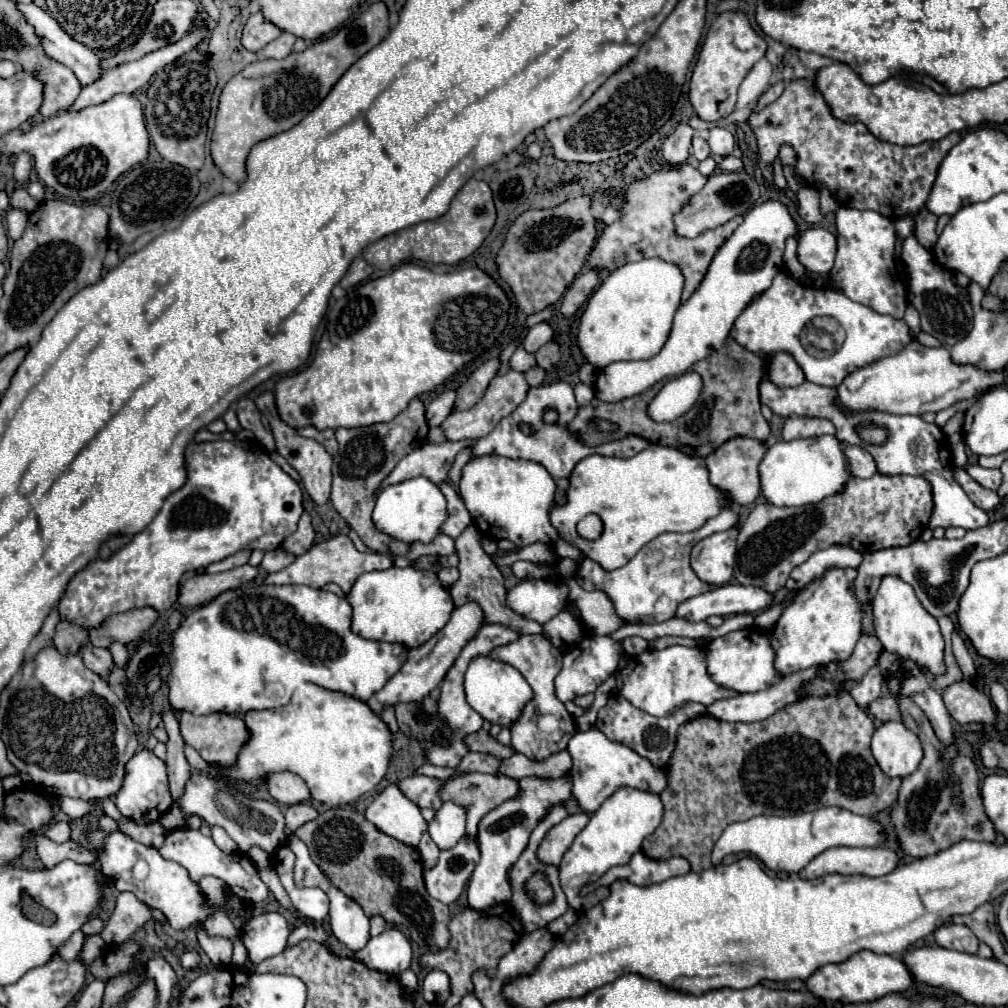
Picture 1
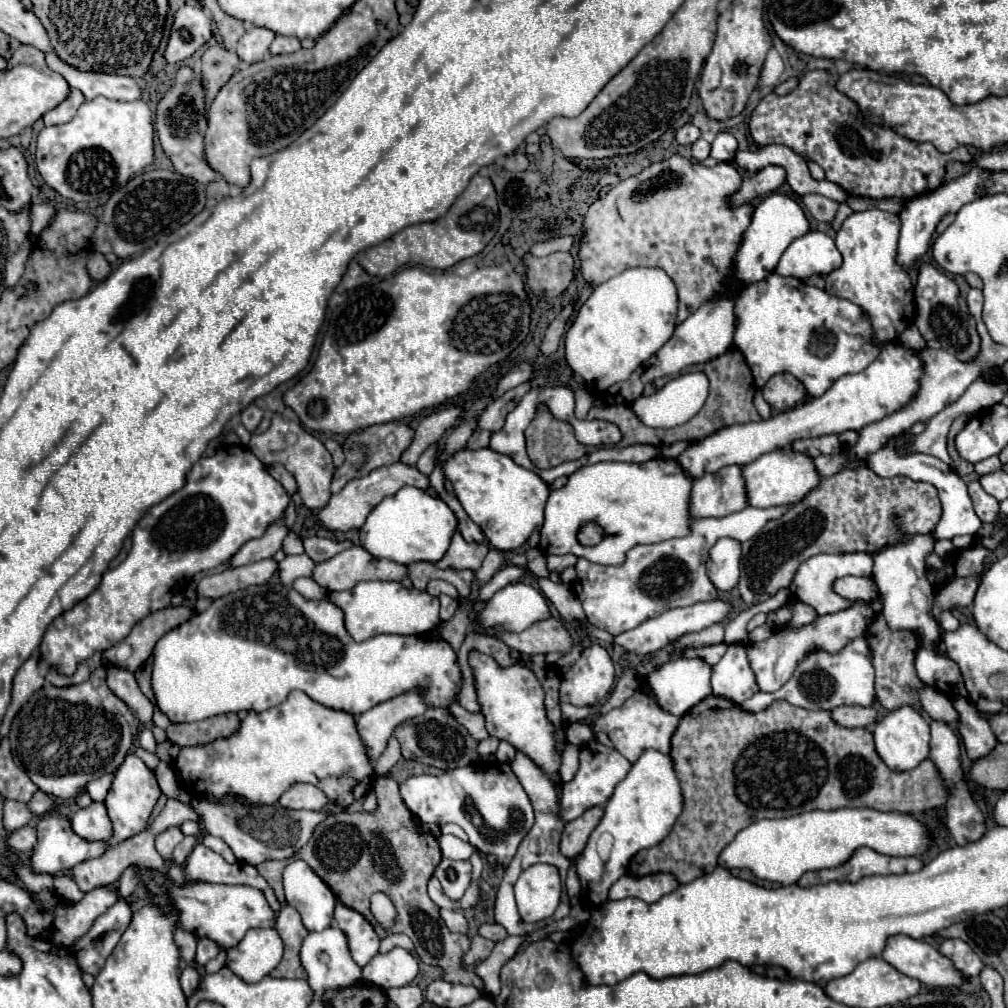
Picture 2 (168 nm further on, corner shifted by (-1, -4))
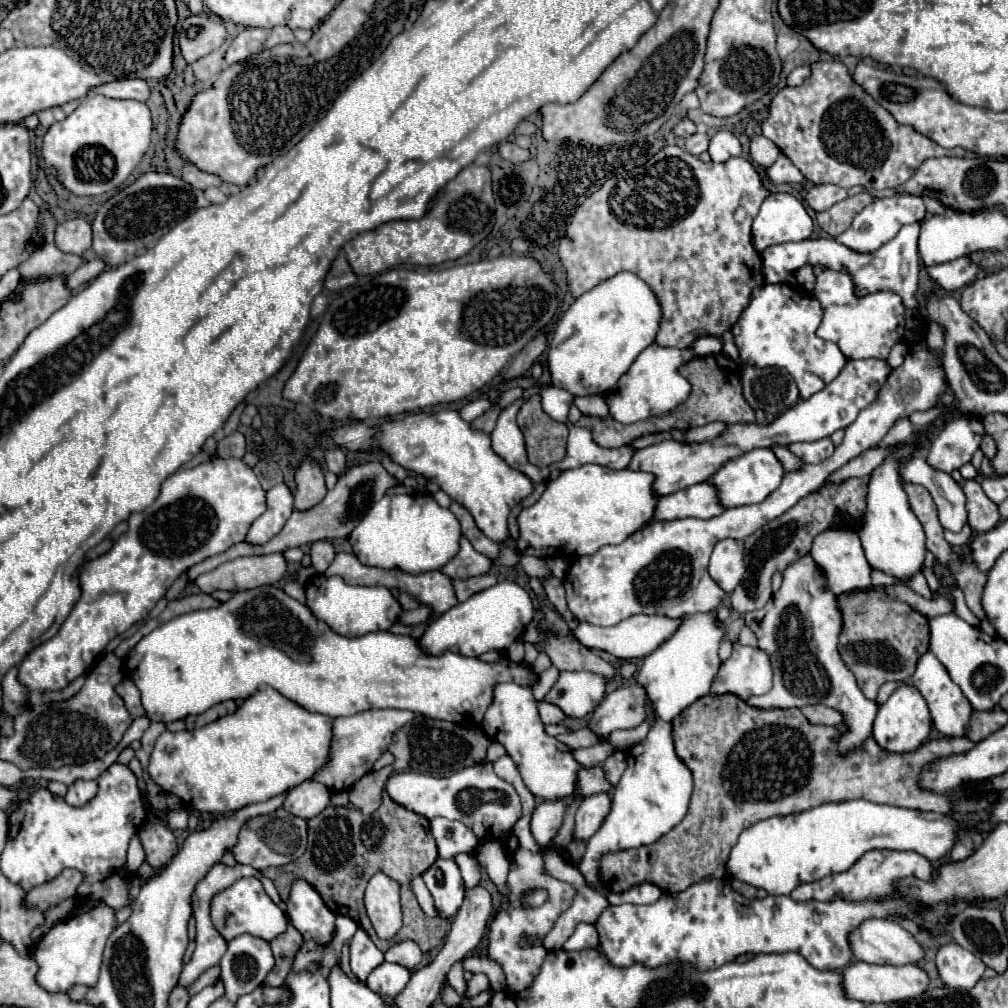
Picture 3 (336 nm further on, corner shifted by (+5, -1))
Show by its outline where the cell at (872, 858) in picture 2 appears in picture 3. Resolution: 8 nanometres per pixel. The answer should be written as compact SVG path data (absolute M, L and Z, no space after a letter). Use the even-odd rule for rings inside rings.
M868 851L864 853L856 865L852 865L852 869L844 871L844 873L834 873L828 875L820 881L812 881L812 883L800 883L790 897L794 901L808 901L808 899L816 899L816 901L828 901L834 899L836 895L842 895L848 901L864 901L864 899L884 899L894 891L894 881L900 877L918 877L918 879L930 879L932 877L932 863L914 853L914 851Z

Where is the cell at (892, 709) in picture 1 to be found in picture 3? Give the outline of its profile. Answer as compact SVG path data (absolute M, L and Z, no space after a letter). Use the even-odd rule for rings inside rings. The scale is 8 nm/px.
M806 705L806 707L802 707L802 713L806 715L806 719L810 723L818 723L818 725L834 725L836 727L836 725L844 723L844 715L826 705Z

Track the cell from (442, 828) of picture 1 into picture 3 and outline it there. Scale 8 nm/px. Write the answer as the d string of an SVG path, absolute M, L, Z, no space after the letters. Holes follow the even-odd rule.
M460 853L460 857L456 857L456 865L462 871L466 887L478 885L478 881L480 881L480 865L478 865L478 861L476 861L476 857L472 853Z

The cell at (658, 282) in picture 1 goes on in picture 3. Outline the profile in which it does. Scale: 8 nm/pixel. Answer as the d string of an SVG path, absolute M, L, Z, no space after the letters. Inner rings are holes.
M616 273L580 295L556 325L548 349L552 385L574 395L608 393L634 359L654 343L660 329L660 303L652 287L636 273Z

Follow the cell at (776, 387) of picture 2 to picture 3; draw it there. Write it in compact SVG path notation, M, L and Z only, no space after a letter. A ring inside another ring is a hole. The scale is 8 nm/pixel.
M744 367L742 389L746 401L754 409L762 409L772 415L780 415L800 401L800 393L794 379L786 369L780 367Z

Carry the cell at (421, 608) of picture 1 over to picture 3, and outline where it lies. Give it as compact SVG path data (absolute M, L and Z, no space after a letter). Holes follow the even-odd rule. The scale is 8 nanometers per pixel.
M324 575L312 577L306 585L306 597L308 597L306 605L312 609L312 613L324 623L328 623L332 631L344 637L360 637L376 629L390 629L394 623L398 623L402 615L402 607L390 589L382 585L374 587L348 585L340 577L324 577Z

